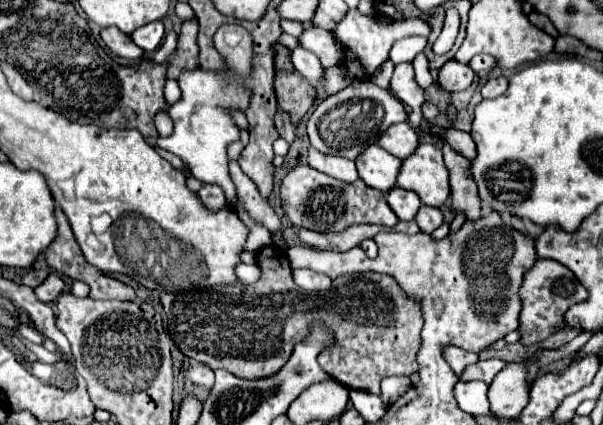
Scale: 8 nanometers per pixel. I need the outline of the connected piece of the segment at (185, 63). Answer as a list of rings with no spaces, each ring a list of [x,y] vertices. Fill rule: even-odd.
[[[196,17],[188,19],[188,21],[182,21],[182,29],[178,33],[176,57],[174,57],[174,63],[176,63],[178,69],[196,69],[196,65],[198,65],[196,35],[198,35]]]

